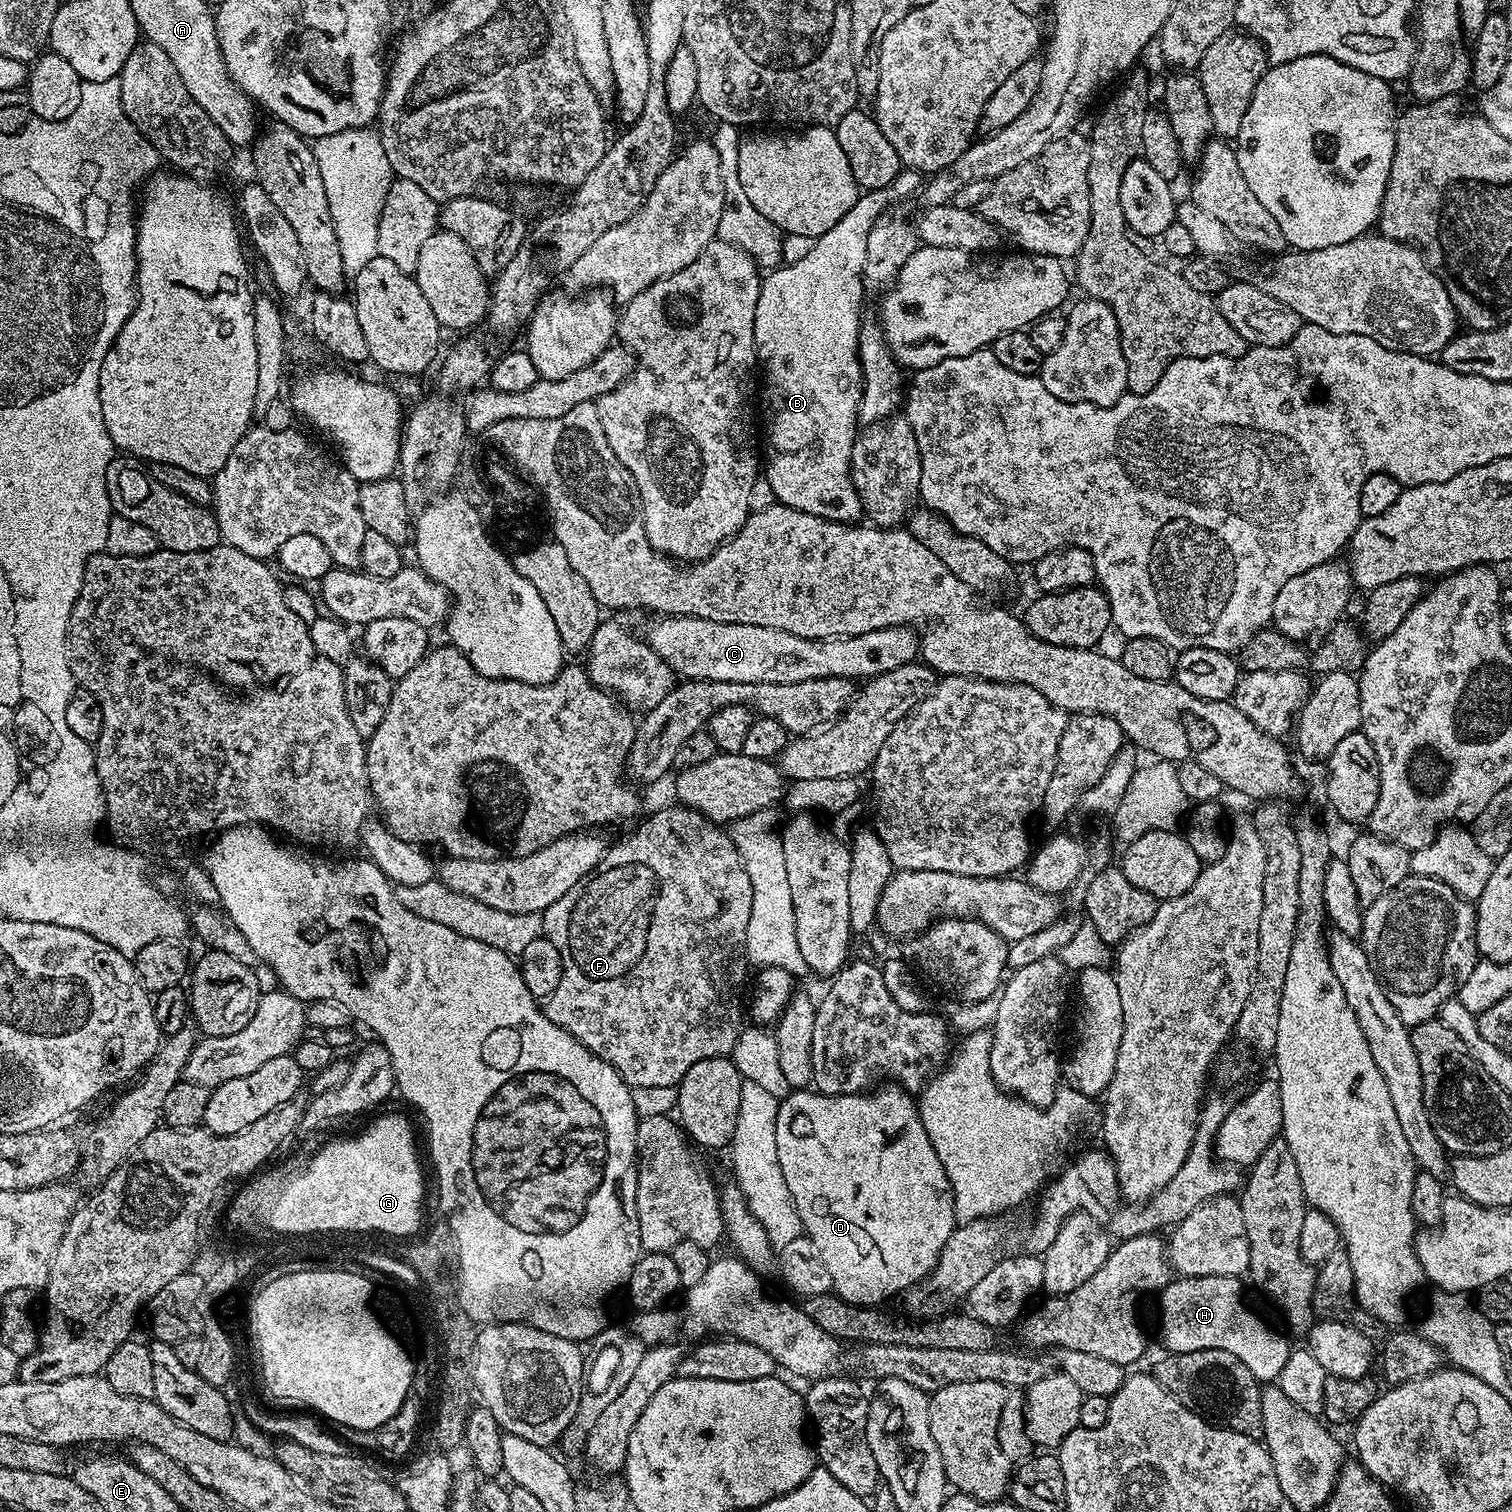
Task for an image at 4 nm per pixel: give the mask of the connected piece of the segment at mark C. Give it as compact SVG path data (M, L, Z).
M665 615L657 620L660 621L646 633L648 645L671 666L677 677L731 684L793 684L824 680L828 676L860 682L913 663L921 642L918 632L916 636L917 629L903 624L872 630L870 634L807 640L781 628L723 624L699 620L696 616Z

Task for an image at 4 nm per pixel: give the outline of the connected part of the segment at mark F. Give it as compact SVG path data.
M675 806L665 812L656 812L649 818L648 824L641 826L637 832L629 834L625 840L613 843L608 851L578 882L578 886L570 886L558 902L551 904L542 913L544 933L554 946L558 946L558 954L562 954L562 970L564 977L558 982L558 990L543 1001L542 1011L562 1030L569 1032L579 1044L586 1046L598 1058L605 1060L628 1084L629 1088L638 1086L676 1086L680 1079L694 1066L694 1062L702 1062L706 1058L719 1056L731 1057L735 1044L739 1040L742 1029L740 1022L740 987L744 984L744 975L750 969L746 959L744 943L746 942L746 926L750 926L750 906L752 905L752 887L750 876L746 874L738 850L734 846L731 835L713 820L707 820L701 812L693 808Z

